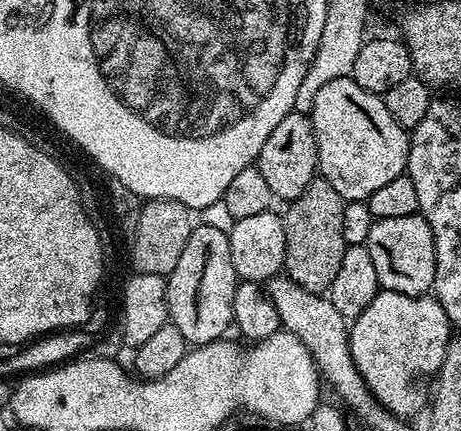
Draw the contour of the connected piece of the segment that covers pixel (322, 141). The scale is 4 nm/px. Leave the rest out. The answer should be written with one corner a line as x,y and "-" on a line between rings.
347,77
328,81
328,85
316,93
309,116
318,150
318,175
326,179
328,185
336,189
336,193
340,193
343,201
365,201
372,193
376,193
376,189
381,189
386,182
405,172
410,148
407,128
392,121
392,113
388,113
383,96
368,93
368,89
360,89
354,79

